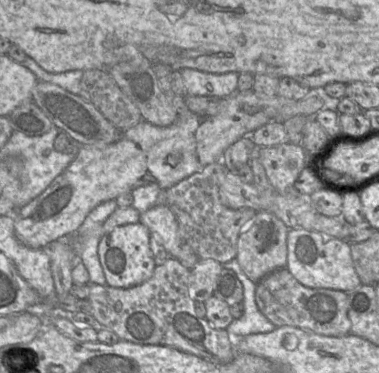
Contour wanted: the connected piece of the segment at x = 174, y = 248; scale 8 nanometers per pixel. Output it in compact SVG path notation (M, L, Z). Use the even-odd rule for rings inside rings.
M156 204L141 213L140 222L159 238L169 256L177 257L180 253L179 227L174 213L167 205Z

